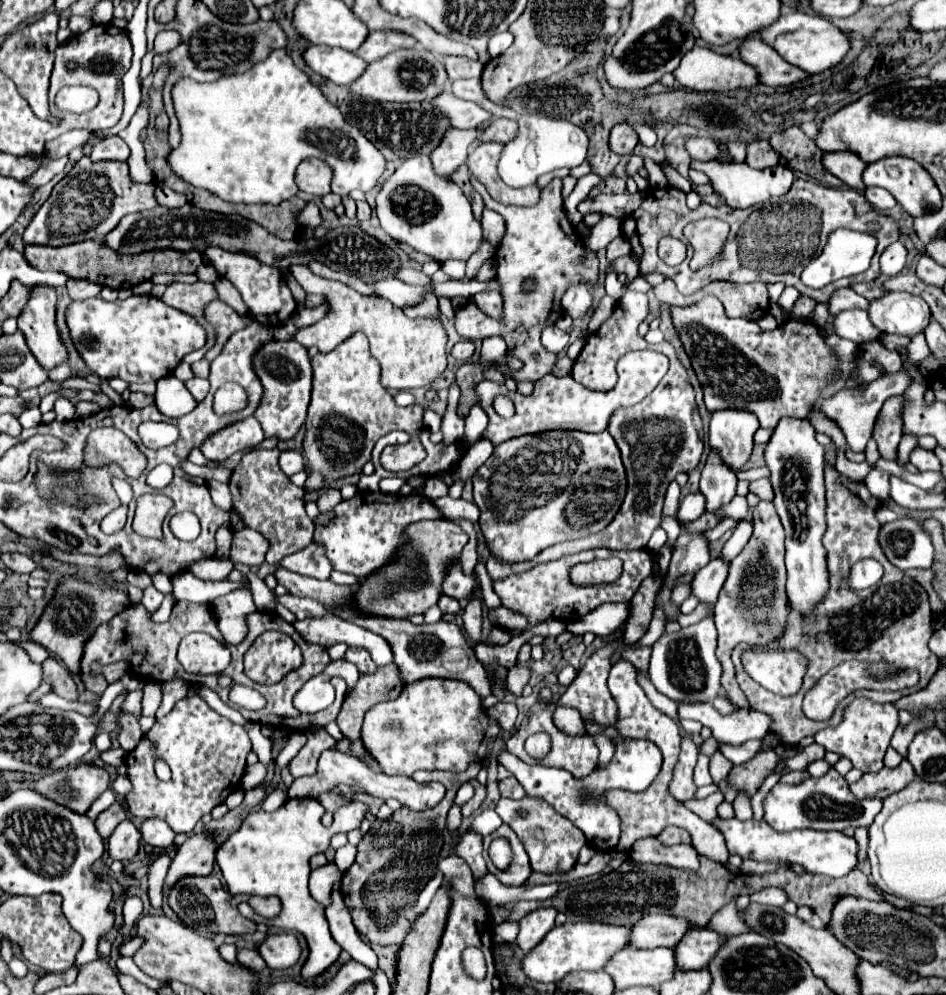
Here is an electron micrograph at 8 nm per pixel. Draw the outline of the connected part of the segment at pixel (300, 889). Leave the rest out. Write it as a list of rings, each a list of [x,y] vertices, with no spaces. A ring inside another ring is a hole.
[[[289,798],[279,810],[251,812],[241,828],[227,838],[217,850],[217,864],[223,872],[227,888],[231,894],[257,894],[257,896],[277,896],[281,900],[281,914],[273,920],[255,918],[255,912],[249,904],[239,904],[239,912],[255,922],[265,922],[279,930],[295,930],[305,936],[309,944],[309,956],[303,964],[303,978],[315,978],[327,970],[339,956],[341,946],[331,938],[325,910],[309,894],[309,860],[317,852],[325,852],[335,832],[349,832],[359,828],[367,806],[361,802],[351,802],[339,808],[331,824],[323,824],[321,818],[325,808],[315,798]]]

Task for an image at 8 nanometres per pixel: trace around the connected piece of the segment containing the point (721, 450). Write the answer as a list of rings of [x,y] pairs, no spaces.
[[[721,410],[711,414],[711,448],[717,450],[725,464],[741,472],[753,452],[753,434],[759,428],[751,412]]]

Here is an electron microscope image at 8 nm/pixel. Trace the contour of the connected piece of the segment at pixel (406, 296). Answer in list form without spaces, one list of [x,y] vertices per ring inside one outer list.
[[[379,280],[377,284],[371,284],[373,292],[379,296],[385,296],[387,300],[391,300],[395,306],[405,306],[405,304],[415,304],[421,296],[423,286],[407,286],[401,280]]]

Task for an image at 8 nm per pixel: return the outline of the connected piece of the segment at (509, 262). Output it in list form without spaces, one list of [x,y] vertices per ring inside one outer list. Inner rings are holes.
[[[471,178],[473,188],[483,196],[485,208],[499,212],[505,222],[507,222],[507,232],[505,238],[501,240],[497,252],[495,252],[495,262],[497,262],[497,280],[503,284],[501,296],[503,296],[503,322],[495,322],[481,314],[481,310],[473,304],[467,302],[455,316],[455,328],[457,332],[467,338],[467,340],[483,340],[485,336],[503,336],[507,340],[507,354],[517,356],[523,360],[523,368],[519,372],[511,372],[507,366],[507,360],[503,358],[499,364],[499,370],[505,376],[513,376],[517,382],[521,380],[539,380],[547,372],[551,372],[557,356],[547,352],[541,342],[541,328],[543,324],[551,324],[559,318],[561,314],[561,304],[559,298],[563,298],[565,290],[571,284],[577,284],[581,280],[585,282],[595,282],[597,272],[599,272],[599,262],[595,254],[587,254],[585,264],[577,264],[577,260],[585,254],[583,252],[583,242],[577,234],[577,230],[571,226],[571,222],[565,216],[563,210],[563,198],[561,198],[561,178],[555,178],[549,186],[541,190],[541,200],[535,206],[505,206],[489,196],[485,186]],[[527,282],[535,282],[535,290],[525,292],[523,286]]]

